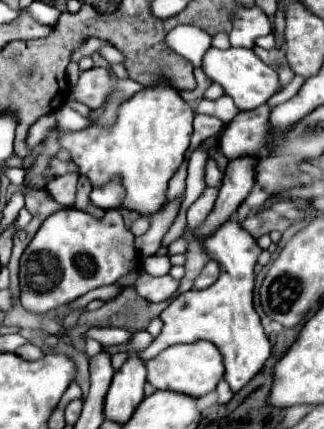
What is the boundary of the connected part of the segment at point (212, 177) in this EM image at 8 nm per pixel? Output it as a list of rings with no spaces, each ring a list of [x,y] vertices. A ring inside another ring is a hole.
[[[208,159],[208,163],[206,163],[208,187],[222,187],[222,179],[224,179],[224,171],[218,167],[218,163],[214,159]]]

